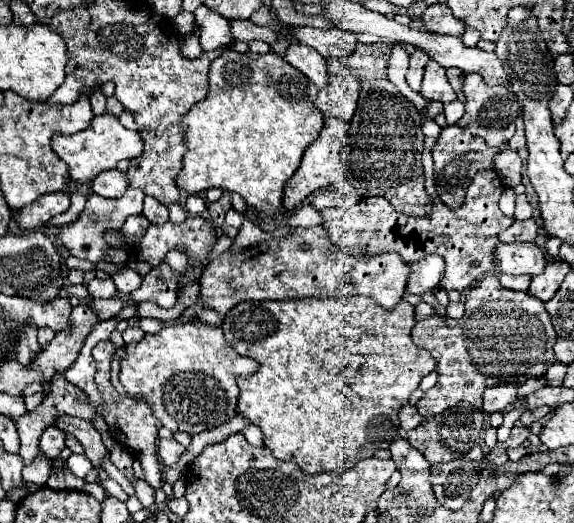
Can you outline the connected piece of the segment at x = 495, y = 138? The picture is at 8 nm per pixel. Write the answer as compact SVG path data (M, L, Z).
M466 74L464 80L464 96L466 96L466 112L458 120L458 124L470 134L486 138L486 142L506 142L514 134L514 120L520 114L520 106L516 96L506 86L488 86L480 74Z

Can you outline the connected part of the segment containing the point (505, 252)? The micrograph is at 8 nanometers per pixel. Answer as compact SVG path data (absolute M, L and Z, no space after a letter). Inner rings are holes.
M530 242L530 244L498 244L498 270L506 274L542 274L546 268L546 254L544 250Z

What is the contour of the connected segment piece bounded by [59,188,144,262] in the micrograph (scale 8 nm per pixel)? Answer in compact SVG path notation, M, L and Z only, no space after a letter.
M128 188L124 196L120 198L102 198L98 194L90 194L84 212L81 212L76 222L71 222L61 227L59 236L62 244L68 248L68 252L76 258L86 258L90 262L98 262L108 248L106 242L102 242L102 234L106 230L120 230L124 220L132 214L142 214L142 202L144 192L138 188Z

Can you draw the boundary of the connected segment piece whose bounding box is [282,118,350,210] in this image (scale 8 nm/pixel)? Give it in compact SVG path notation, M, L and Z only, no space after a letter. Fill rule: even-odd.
M326 118L324 120L324 128L320 130L320 136L308 146L308 150L302 156L300 168L296 170L294 178L290 178L290 182L286 184L286 194L284 194L284 200L282 200L284 208L292 210L314 190L330 186L330 184L344 178L344 162L342 162L342 156L340 156L340 148L342 148L346 136L348 136L348 130L350 130L350 122L338 120L338 118Z

